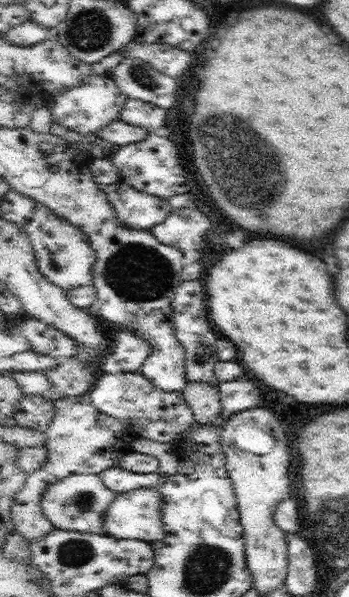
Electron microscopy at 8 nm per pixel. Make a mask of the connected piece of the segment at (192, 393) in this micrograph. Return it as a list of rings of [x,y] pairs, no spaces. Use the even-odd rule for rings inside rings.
[[[190,380],[184,395],[196,413],[199,425],[215,424],[215,420],[223,415],[224,407],[220,386],[209,382]]]

